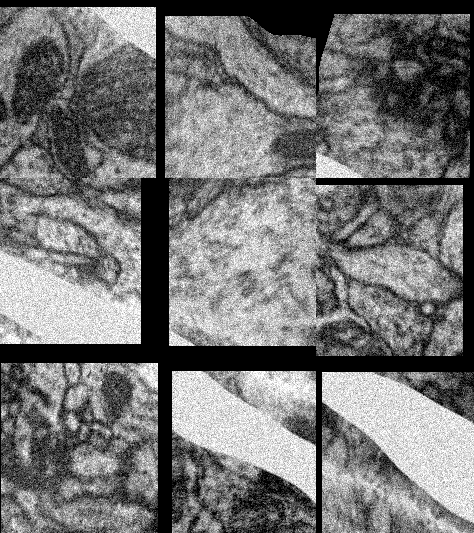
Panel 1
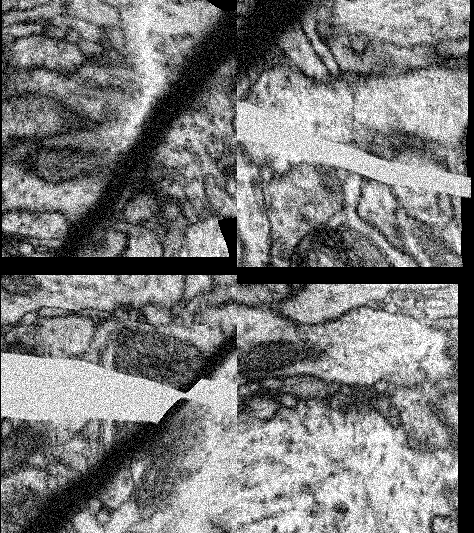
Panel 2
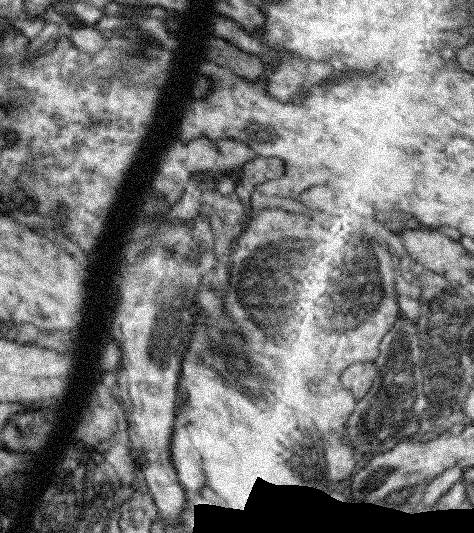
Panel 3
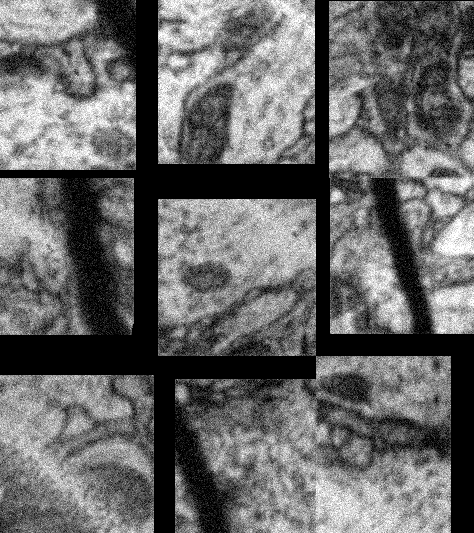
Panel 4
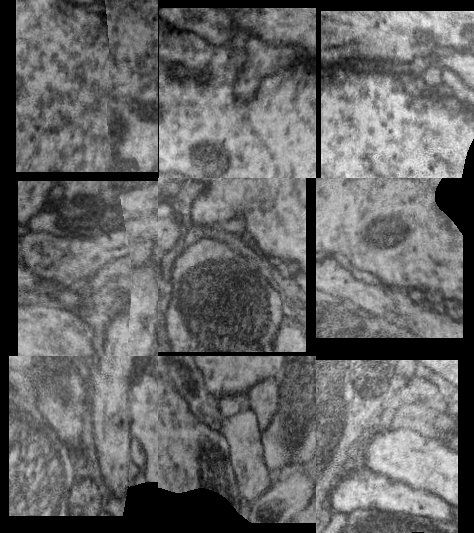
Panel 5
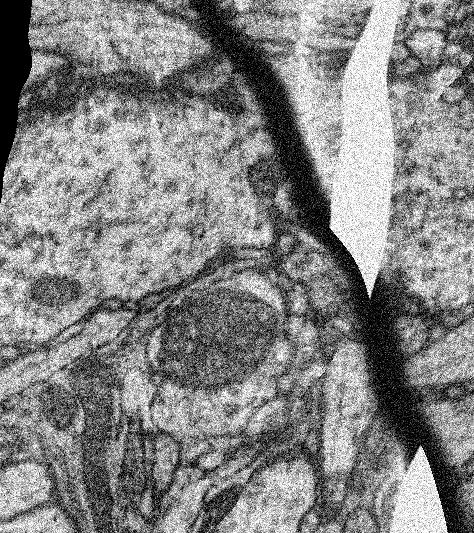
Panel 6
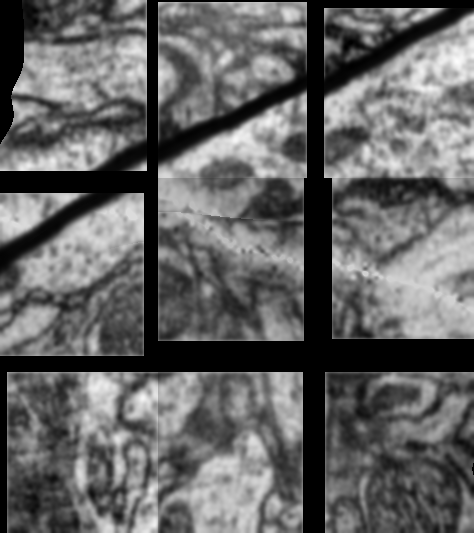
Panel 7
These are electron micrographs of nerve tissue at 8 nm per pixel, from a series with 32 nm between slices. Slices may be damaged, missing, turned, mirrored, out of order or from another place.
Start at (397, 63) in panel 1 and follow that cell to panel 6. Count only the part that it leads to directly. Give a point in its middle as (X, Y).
(451, 95)

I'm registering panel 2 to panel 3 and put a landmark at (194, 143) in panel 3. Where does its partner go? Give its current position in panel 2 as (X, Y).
(59, 219)

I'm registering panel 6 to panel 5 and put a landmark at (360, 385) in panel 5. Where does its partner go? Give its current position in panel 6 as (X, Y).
(70, 419)

